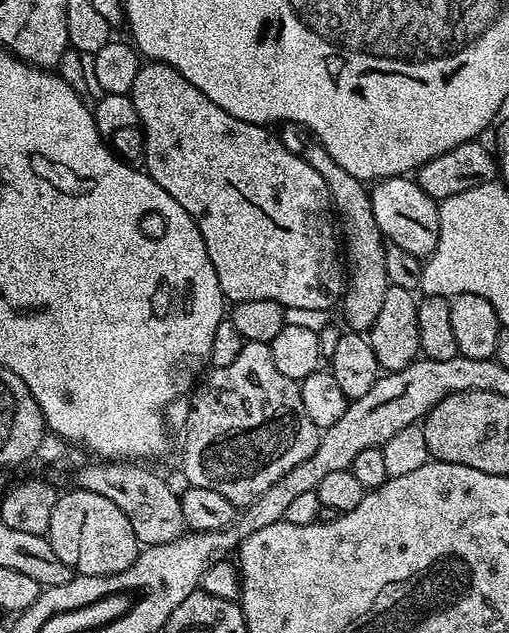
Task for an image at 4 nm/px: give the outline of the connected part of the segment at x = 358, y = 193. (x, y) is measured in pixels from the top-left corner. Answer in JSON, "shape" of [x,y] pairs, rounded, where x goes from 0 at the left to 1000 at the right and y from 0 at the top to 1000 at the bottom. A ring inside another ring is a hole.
{"shape":[[[607,223],[595,234],[603,261],[619,267],[646,292],[646,314],[654,319],[656,341],[666,348],[666,371],[674,379],[674,415],[682,423],[678,464],[666,480],[666,491],[678,496],[678,517],[703,526],[723,524],[727,513],[745,501],[745,487],[766,453],[760,438],[756,392],[760,379],[749,370],[745,354],[737,351],[737,336],[729,330],[729,302],[711,284],[690,280],[682,267],[668,264],[635,235],[629,226]]]}

